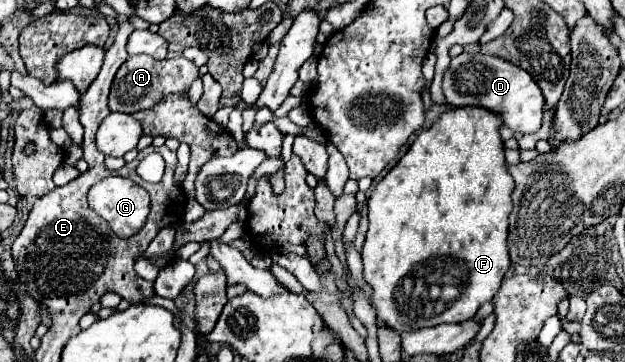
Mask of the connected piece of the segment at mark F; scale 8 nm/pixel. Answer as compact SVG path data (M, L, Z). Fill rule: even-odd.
M465 107L465 109L447 109L439 115L439 119L425 131L421 131L417 135L417 139L413 141L413 145L409 147L409 151L399 159L399 163L375 185L371 197L369 197L369 231L367 231L367 239L361 251L363 257L363 265L365 265L365 281L373 287L373 307L377 309L377 317L379 321L383 321L385 325L393 327L393 329L401 329L401 331L413 331L419 327L433 327L439 323L461 323L461 321L469 321L475 311L493 299L493 295L497 293L497 289L501 287L503 275L509 269L509 251L507 251L507 227L509 227L509 213L511 213L511 193L513 193L513 179L509 177L507 171L507 161L505 161L505 145L503 139L499 135L503 121L501 117L497 117L497 113L489 113L489 109L481 109L481 107ZM423 277L427 283L427 289L431 291L431 299L429 301L421 301L413 297L413 289L415 289L415 279ZM447 287L455 287L457 295L455 297L445 297Z

